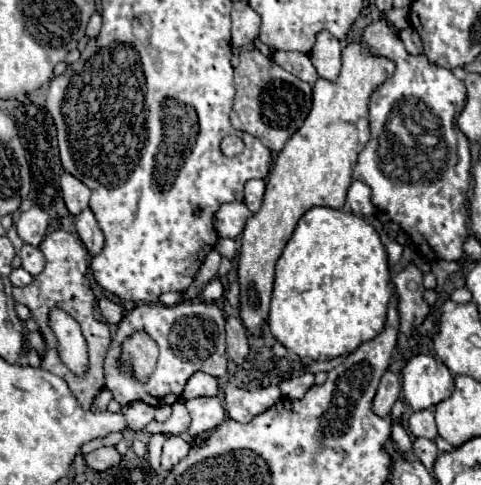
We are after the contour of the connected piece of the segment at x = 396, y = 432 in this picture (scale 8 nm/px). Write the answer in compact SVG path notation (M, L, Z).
M391 421L391 439L399 445L401 451L405 451L405 453L411 453L411 451L413 451L413 441L411 441L409 433L407 433L405 427L403 427L401 423L397 423L397 421Z

